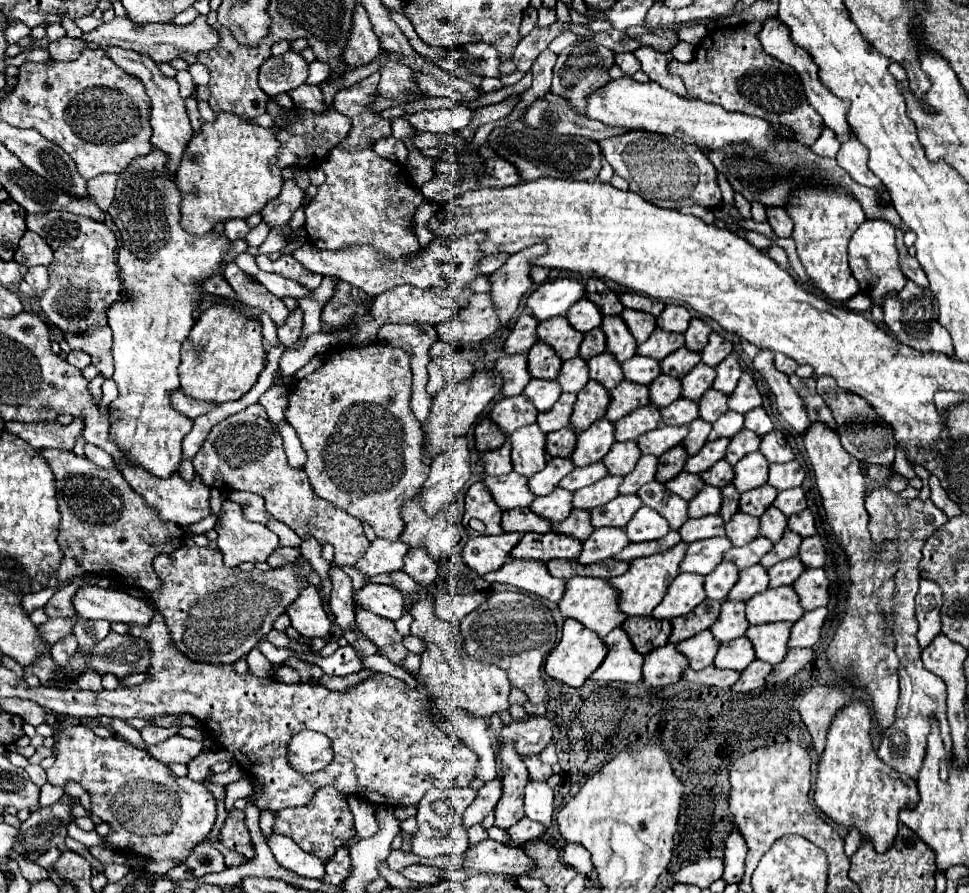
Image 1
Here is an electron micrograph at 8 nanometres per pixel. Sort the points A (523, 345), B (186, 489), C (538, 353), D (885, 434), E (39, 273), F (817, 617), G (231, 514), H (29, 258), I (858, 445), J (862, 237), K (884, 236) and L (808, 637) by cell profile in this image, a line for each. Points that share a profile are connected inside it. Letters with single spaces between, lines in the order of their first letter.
A
B
C
D I
E
F L
G
H
J K

